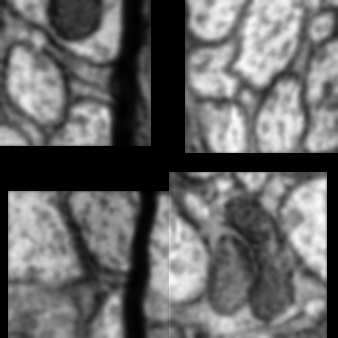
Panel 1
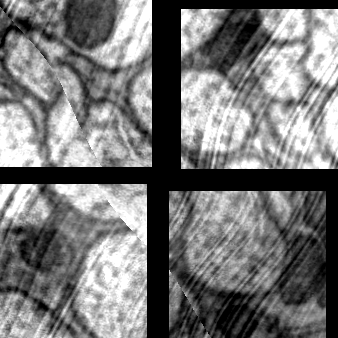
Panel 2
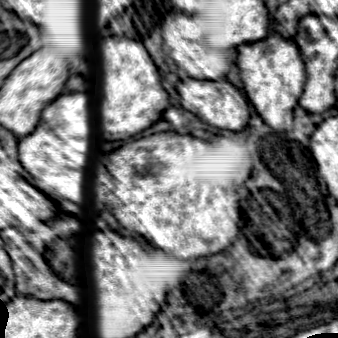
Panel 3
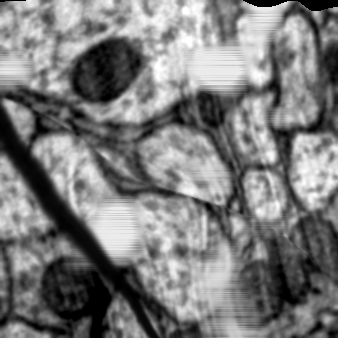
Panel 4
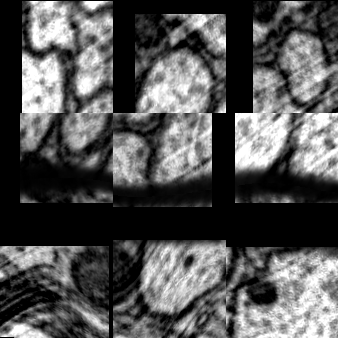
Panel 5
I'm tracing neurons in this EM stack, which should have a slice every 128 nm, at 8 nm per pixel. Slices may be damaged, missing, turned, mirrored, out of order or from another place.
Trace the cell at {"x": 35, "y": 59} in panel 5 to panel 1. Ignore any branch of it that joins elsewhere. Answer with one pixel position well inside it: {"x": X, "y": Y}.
{"x": 278, "y": 124}

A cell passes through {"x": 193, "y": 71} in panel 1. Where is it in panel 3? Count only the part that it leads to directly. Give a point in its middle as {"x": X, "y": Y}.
{"x": 182, "y": 35}

